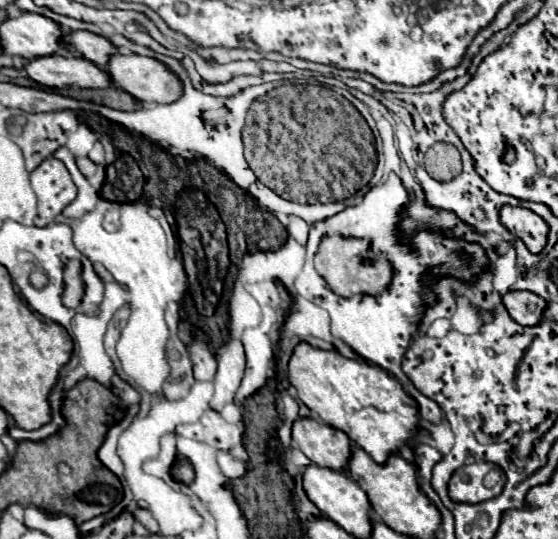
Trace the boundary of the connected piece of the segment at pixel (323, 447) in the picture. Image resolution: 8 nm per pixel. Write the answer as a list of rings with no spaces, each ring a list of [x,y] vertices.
[[[299,418],[293,424],[293,440],[311,462],[337,472],[343,472],[347,468],[353,454],[347,434],[327,424],[319,424],[313,418]]]

